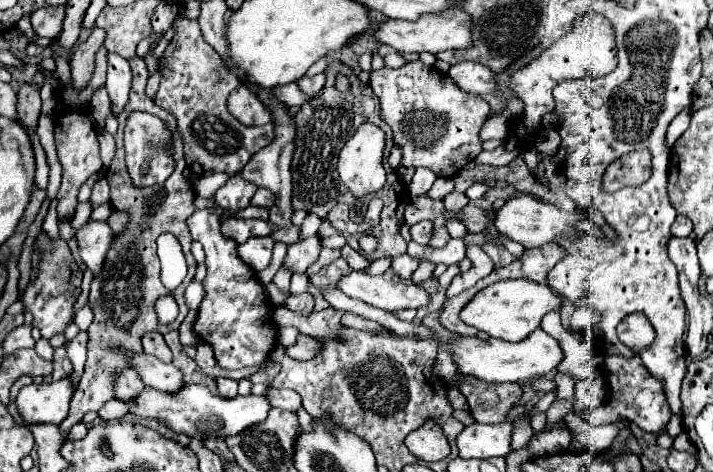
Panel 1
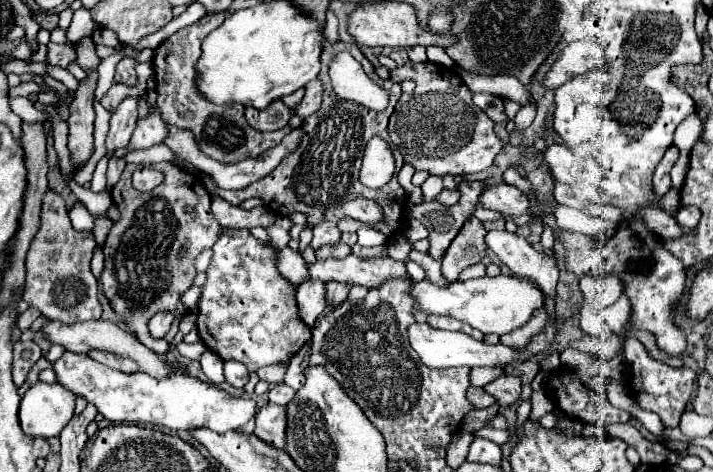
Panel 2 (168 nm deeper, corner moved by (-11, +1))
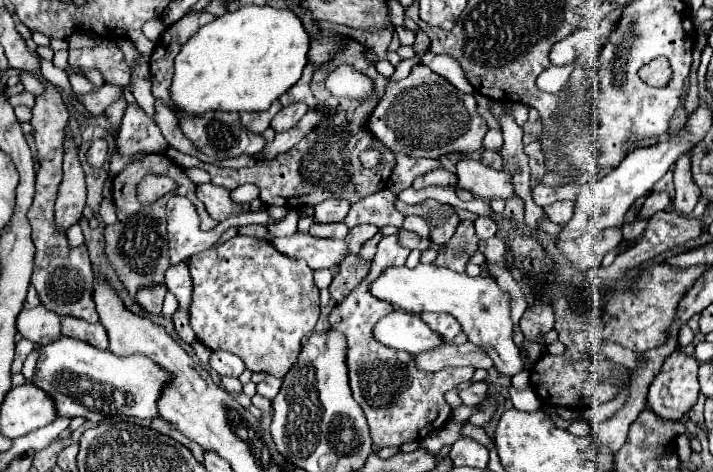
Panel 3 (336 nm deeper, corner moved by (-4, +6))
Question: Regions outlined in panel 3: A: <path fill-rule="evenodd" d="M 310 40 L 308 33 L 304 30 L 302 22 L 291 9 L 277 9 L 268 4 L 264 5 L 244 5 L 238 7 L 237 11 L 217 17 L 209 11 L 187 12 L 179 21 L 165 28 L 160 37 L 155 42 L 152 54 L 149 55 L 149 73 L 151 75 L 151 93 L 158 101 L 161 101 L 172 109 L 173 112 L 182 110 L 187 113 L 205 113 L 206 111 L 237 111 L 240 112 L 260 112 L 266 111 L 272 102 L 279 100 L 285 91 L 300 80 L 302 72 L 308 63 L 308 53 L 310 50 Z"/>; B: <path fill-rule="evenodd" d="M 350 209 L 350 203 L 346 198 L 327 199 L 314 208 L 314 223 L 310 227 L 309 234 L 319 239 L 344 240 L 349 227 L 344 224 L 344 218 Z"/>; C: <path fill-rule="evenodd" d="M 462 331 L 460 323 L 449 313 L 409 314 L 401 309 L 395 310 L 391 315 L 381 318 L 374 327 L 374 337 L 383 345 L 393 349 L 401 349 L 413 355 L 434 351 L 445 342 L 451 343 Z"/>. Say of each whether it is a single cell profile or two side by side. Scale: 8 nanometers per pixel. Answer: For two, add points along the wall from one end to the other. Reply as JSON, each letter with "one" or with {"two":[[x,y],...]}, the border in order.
{"A":{"two":[[217,18],[204,24],[175,55],[169,95],[176,110]]},"B":{"two":[[343,222],[328,222],[314,223]]},"C":{"two":[[420,314],[419,316],[446,341]]}}

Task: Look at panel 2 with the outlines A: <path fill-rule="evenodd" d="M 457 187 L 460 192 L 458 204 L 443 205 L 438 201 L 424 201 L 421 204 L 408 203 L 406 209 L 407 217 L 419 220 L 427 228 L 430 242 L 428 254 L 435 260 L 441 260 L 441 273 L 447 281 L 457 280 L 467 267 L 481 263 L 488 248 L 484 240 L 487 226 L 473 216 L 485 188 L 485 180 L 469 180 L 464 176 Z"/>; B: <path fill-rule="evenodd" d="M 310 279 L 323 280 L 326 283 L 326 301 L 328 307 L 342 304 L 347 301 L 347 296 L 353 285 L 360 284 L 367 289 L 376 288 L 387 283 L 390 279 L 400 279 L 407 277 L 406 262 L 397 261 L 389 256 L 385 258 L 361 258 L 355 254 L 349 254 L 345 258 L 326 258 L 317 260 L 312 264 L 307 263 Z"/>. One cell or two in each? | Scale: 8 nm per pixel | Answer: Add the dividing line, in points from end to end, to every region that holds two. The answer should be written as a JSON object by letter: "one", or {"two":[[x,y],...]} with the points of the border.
{"A":{"two":[[472,215],[459,228],[459,231],[450,241],[441,260]]},"B":{"two":[[325,282],[336,280],[352,285]]}}

